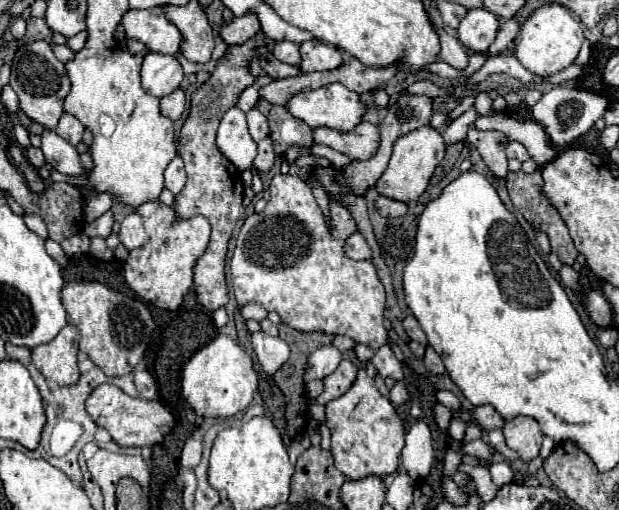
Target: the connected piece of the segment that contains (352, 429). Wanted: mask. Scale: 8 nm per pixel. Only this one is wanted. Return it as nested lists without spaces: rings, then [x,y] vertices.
[[[359,369],[355,383],[345,395],[325,405],[325,425],[331,431],[331,453],[335,459],[335,467],[343,471],[345,477],[385,477],[397,469],[399,453],[405,445],[403,421],[397,415],[393,403],[383,397],[375,387],[375,381],[367,377],[365,369]]]

